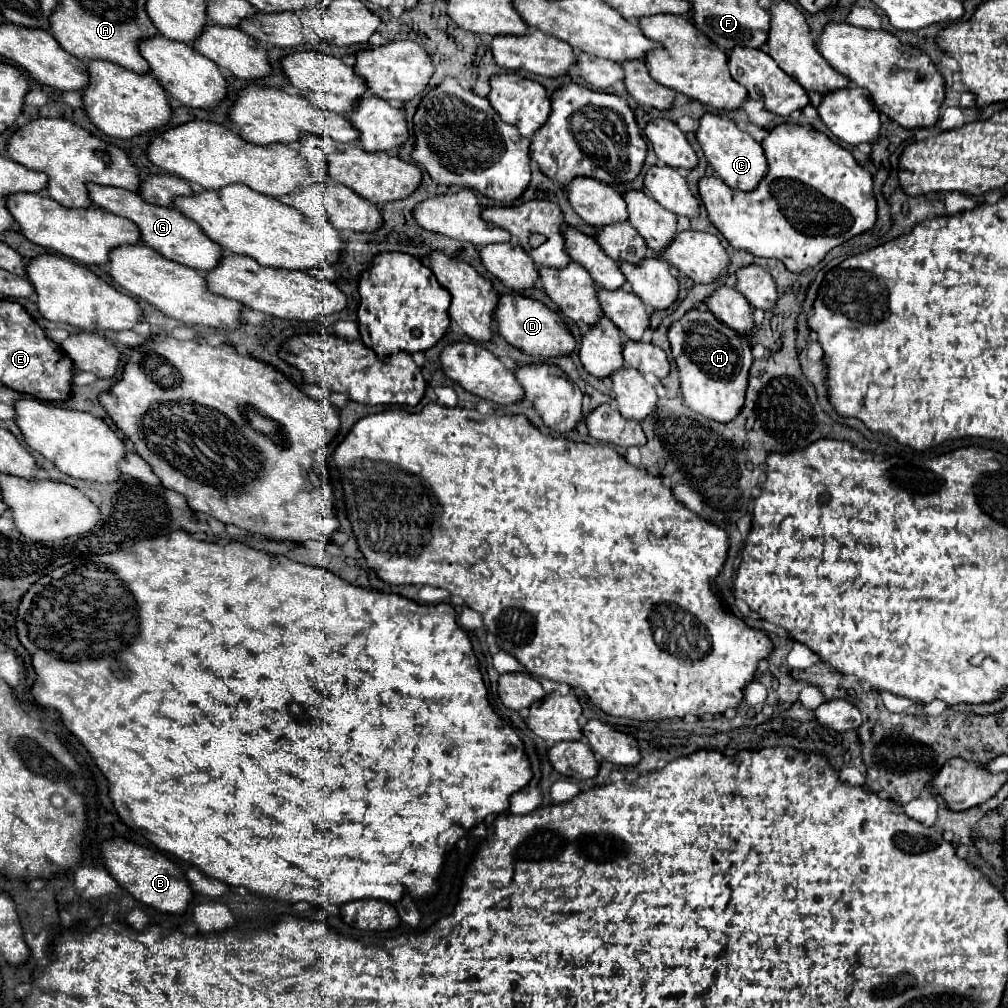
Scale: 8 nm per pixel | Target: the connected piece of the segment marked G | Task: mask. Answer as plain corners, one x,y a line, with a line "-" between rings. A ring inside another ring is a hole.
87,183
87,191
89,191
89,199
105,209
111,211
115,215
123,215
125,219
133,221
139,229
139,237
141,243
155,249
159,255
167,257
169,261
193,267
197,271
209,271
213,269
215,263
219,263
223,251
217,243
213,243
201,229
197,223
193,223
191,219
187,219
179,209
175,207
161,207
161,205
151,205
145,203
139,193
131,193
127,189
119,189
119,187
101,187
97,183

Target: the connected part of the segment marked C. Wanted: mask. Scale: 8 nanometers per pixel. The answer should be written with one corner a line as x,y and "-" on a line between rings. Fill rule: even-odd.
705,113
699,119
699,127
695,137
709,161
709,165
717,171
717,175
731,187
739,191
751,191
757,187
761,177
767,171
767,159
761,145
745,131
741,131
731,119
721,119
715,113

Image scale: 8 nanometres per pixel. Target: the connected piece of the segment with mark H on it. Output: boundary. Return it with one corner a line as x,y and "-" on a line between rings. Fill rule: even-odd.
695,307
667,329
673,359
679,371
683,405
687,409
721,423
735,419
745,401
747,373
751,367
751,345
735,329
723,325
709,309

